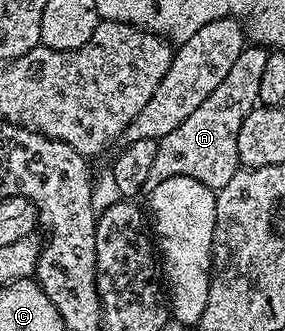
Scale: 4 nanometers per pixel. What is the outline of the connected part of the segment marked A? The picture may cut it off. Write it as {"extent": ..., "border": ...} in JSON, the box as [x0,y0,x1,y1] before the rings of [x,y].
{"extent":[148,46,268,190],"border":[[[262,46],[244,47],[237,62],[233,62],[229,74],[225,74],[221,86],[217,86],[217,90],[213,90],[213,94],[209,94],[209,98],[205,98],[205,102],[201,102],[201,106],[197,106],[197,110],[193,110],[193,114],[189,114],[189,118],[185,118],[185,122],[177,126],[177,130],[169,130],[169,134],[160,138],[149,173],[148,189],[156,188],[161,182],[165,182],[165,178],[193,178],[218,190],[225,186],[225,182],[229,182],[229,178],[233,178],[233,174],[241,167],[237,154],[237,134],[241,131],[241,122],[245,122],[247,115],[259,104],[258,90],[268,53],[268,49]]]}

